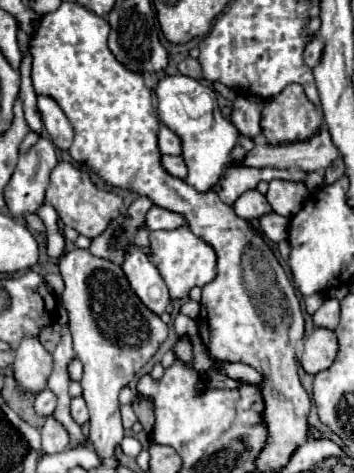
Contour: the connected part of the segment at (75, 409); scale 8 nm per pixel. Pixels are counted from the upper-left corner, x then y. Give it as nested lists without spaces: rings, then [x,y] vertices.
[[[76,397],[76,399],[72,399],[72,419],[78,423],[78,425],[82,425],[82,423],[86,423],[88,421],[88,409],[86,409],[86,403],[82,401],[82,397]]]

